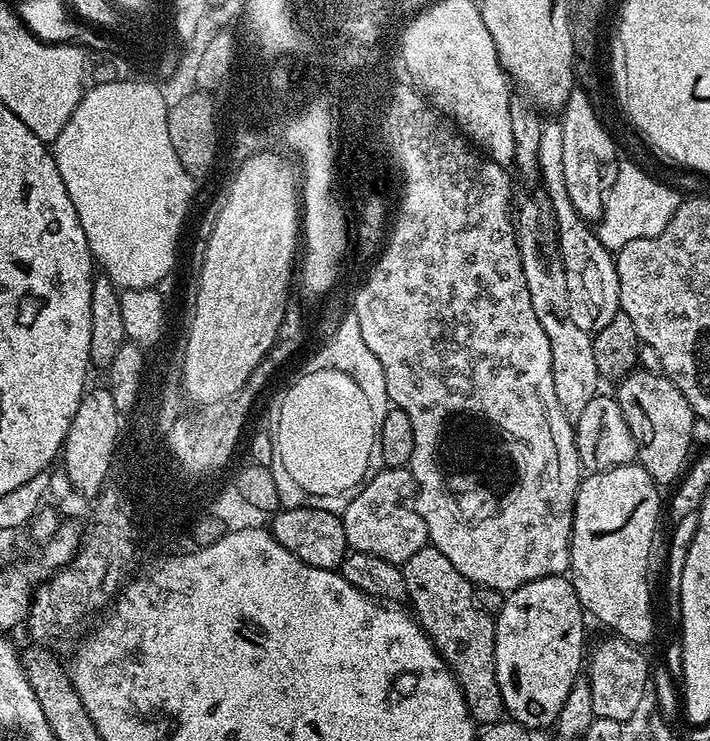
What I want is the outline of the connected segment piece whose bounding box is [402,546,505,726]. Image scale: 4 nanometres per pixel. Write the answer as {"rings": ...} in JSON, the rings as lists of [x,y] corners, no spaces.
{"rings":[[[426,546],[418,550],[402,565],[404,569],[404,581],[408,591],[407,603],[412,603],[411,611],[424,632],[427,633],[432,645],[440,651],[440,657],[448,664],[452,676],[458,682],[462,694],[468,703],[468,712],[473,720],[481,725],[495,724],[505,715],[502,702],[502,690],[498,690],[498,678],[496,677],[496,621],[493,613],[481,608],[477,597],[474,595],[474,585],[458,569],[449,562],[442,550]]]}

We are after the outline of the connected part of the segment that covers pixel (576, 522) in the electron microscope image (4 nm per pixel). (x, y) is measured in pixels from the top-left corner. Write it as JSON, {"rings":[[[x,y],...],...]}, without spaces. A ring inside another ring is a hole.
{"rings":[[[638,462],[614,466],[601,472],[593,471],[591,474],[585,475],[580,481],[580,488],[576,492],[576,501],[574,502],[574,514],[572,515],[570,579],[578,594],[580,604],[591,619],[593,616],[594,619],[601,620],[608,627],[608,630],[637,646],[644,646],[656,628],[655,622],[652,621],[652,592],[648,589],[648,563],[652,560],[652,543],[656,540],[656,527],[660,524],[660,492],[661,489],[652,481],[650,474],[646,474],[646,470]]]}

